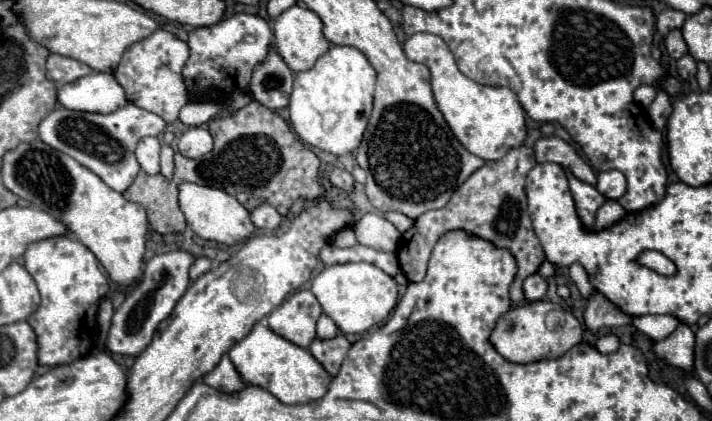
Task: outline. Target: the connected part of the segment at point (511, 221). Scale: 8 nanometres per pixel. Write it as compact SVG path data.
M520 146L512 148L504 158L492 162L488 160L482 168L478 168L450 198L444 208L430 210L414 220L414 226L406 230L398 242L398 262L402 272L406 274L408 282L420 282L426 276L430 252L440 236L450 230L464 230L470 236L482 238L496 248L506 248L512 252L518 264L516 280L510 286L510 299L514 304L525 300L522 283L526 276L538 272L540 264L544 262L544 250L534 234L530 214L526 208L526 192L524 182L526 174L536 166L534 150Z

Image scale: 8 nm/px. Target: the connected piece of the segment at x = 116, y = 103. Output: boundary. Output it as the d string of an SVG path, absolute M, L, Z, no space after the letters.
M90 72L80 80L58 88L58 102L76 112L114 112L128 100L112 74Z

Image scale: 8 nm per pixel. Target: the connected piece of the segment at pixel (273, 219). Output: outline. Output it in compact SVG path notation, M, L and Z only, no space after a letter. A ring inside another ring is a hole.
M270 204L256 206L250 212L250 218L252 218L252 224L256 228L262 228L262 230L278 230L280 222L282 222L282 216L278 214L278 210L274 206L270 206Z

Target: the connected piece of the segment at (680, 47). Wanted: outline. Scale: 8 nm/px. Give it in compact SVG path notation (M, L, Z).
M672 30L668 36L666 36L666 52L672 60L678 60L680 56L684 56L688 52L688 46L686 46L686 40L682 36L680 30Z

